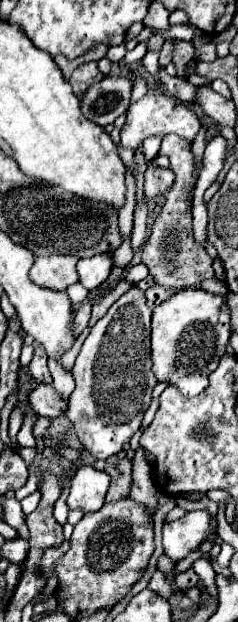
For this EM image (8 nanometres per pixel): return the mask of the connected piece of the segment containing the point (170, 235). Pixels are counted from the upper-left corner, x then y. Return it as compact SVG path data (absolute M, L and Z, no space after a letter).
M166 135L160 145L160 155L166 155L170 159L170 167L172 171L176 171L176 181L166 195L166 203L142 247L142 263L146 263L150 275L156 279L158 285L164 285L168 289L180 289L214 277L214 269L210 255L202 247L196 247L196 241L192 239L192 213L188 211L188 193L194 187L194 161L190 141L178 135Z

